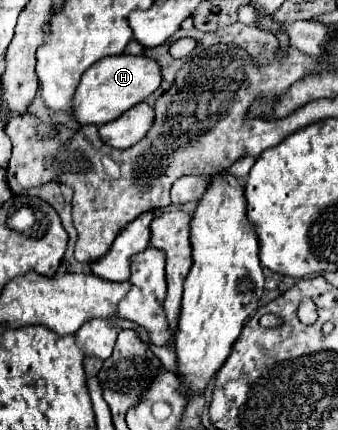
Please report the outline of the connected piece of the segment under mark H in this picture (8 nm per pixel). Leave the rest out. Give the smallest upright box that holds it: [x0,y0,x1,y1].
[75,55,163,125]

